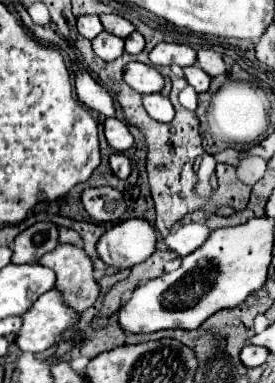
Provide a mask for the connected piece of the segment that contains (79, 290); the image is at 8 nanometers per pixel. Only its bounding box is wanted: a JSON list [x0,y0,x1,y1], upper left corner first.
[39,244,99,312]

